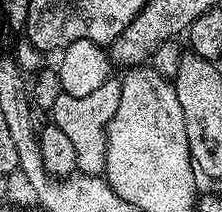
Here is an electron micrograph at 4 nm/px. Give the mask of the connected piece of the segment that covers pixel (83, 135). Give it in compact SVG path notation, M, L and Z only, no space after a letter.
M118 78L107 79L96 85L92 91L84 95L62 93L57 97L49 112L50 122L61 129L77 152L78 174L102 176L107 170L107 126L113 121L113 113L117 113L117 105L121 105L122 82Z

